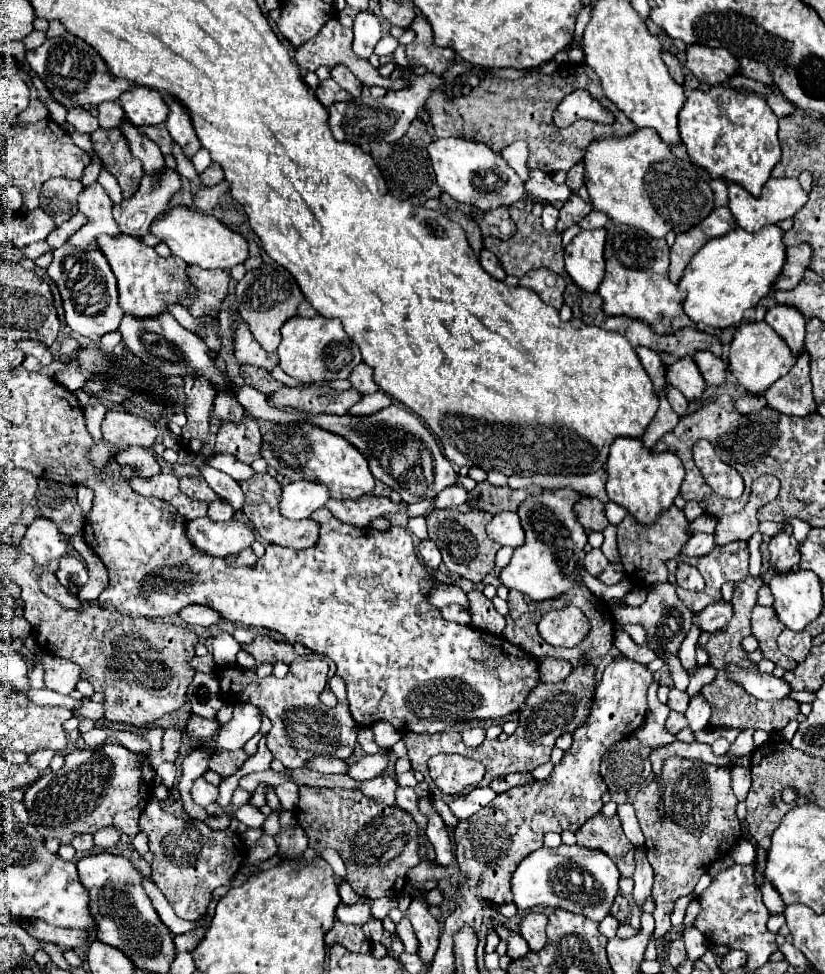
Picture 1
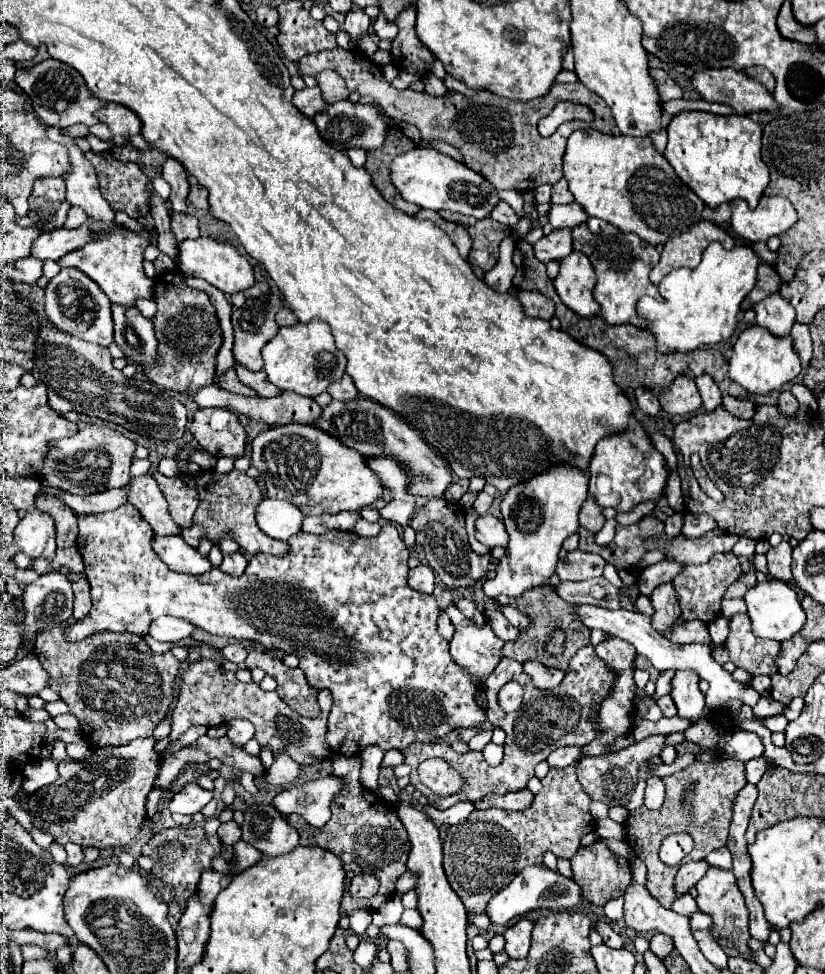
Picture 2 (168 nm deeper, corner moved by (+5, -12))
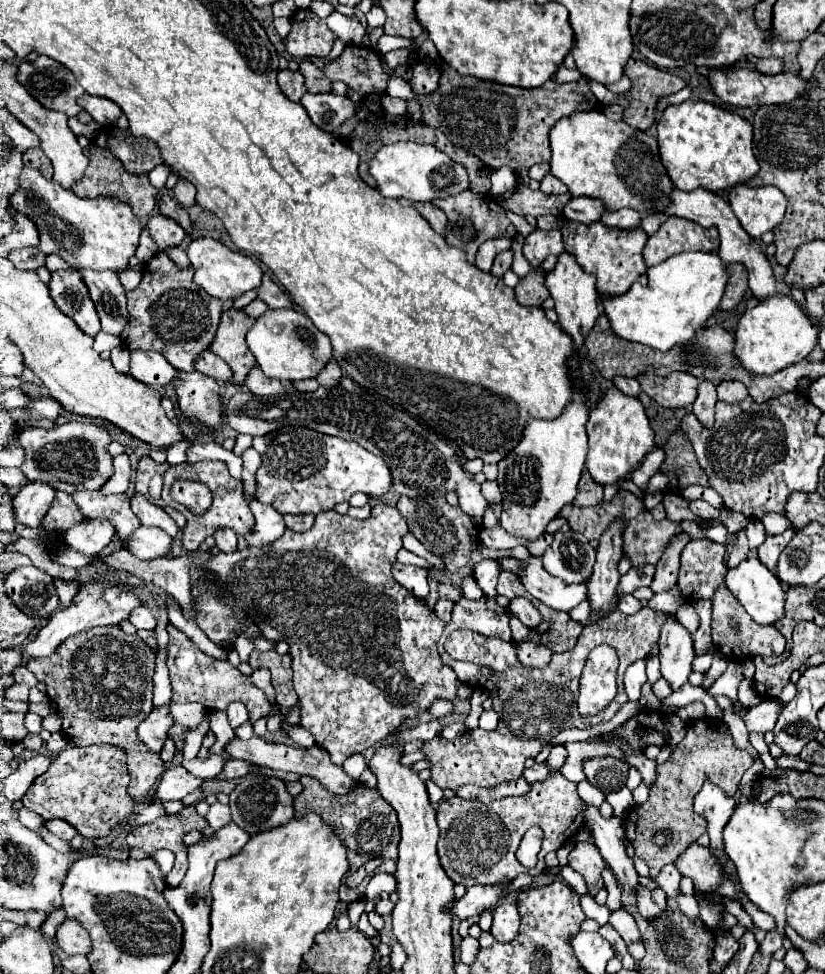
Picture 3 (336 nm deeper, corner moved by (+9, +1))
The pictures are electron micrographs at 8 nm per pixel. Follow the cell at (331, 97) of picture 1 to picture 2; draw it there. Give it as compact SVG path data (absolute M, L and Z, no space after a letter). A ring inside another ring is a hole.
M318 86L296 90L292 104L294 104L304 116L308 116L308 118L312 118L316 112L322 112L322 110L328 106L328 104L322 100L322 96L320 96Z

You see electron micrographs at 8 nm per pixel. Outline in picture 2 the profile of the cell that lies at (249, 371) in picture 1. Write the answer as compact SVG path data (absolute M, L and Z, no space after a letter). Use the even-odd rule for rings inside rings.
M234 368L226 370L226 372L224 372L224 376L218 376L216 380L218 380L218 386L220 386L220 388L224 388L224 390L228 390L228 392L242 394L242 396L256 396L256 392L254 392L252 388L244 386L244 384L238 380L238 376L236 376L236 370L234 370Z

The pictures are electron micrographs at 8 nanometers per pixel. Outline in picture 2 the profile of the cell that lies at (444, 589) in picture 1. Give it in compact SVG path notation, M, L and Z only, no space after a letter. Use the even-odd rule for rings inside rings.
M448 606L448 616L456 628L454 638L450 640L450 646L454 650L466 650L468 654L450 654L452 660L478 684L484 686L486 676L494 670L498 660L502 660L502 646L504 640L500 640L490 624L486 622L484 626L472 624L458 608Z

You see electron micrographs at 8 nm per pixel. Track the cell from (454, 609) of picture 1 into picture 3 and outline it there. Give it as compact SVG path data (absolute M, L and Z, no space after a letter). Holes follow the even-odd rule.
M438 599L436 607L434 607L434 613L436 613L436 617L438 617L438 619L442 619L444 623L448 623L448 621L450 621L452 607L454 607L454 603L452 603L452 601L448 601L448 599Z

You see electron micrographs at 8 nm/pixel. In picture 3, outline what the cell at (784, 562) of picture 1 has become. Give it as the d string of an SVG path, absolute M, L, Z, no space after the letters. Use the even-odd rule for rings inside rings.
M788 529L788 531L782 533L782 535L766 535L766 541L758 547L758 559L760 559L766 567L770 567L770 569L774 571L776 565L778 565L778 557L780 557L782 549L790 543L792 535L794 535L792 529Z

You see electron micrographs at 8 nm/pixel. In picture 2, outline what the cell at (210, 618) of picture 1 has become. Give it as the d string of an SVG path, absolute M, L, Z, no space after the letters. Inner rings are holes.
M160 616L158 620L154 620L154 624L150 624L148 634L160 642L180 642L182 638L192 636L194 630L196 626L186 620L178 620L172 616Z

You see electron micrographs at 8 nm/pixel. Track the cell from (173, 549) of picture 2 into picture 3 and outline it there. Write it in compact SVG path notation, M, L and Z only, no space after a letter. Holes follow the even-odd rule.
M140 527L130 539L130 553L140 559L162 559L174 549L174 539L160 527Z

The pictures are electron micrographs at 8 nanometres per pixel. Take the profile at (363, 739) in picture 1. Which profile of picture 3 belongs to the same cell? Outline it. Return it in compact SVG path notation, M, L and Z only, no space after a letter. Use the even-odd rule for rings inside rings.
M304 775L300 777L302 783L302 793L294 797L294 809L296 809L296 819L302 819L306 813L316 813L322 817L324 823L332 827L332 831L342 839L342 843L348 849L348 861L350 861L350 871L354 873L360 865L366 861L380 857L380 873L394 873L396 871L396 851L400 843L400 823L396 817L396 811L392 805L388 805L382 795L376 789L368 789L364 785L356 785L352 791L344 795L330 793L318 779Z

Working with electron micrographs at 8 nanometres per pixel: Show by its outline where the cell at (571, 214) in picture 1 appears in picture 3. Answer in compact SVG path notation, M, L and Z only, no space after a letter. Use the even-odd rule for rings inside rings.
M536 229L526 237L524 243L524 255L526 259L538 267L542 265L546 255L560 255L564 251L564 243L562 243L562 233L558 229L550 229L550 231L542 231Z

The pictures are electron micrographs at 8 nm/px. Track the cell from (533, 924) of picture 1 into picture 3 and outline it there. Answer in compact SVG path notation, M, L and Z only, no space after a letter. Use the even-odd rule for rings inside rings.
M500 903L494 909L494 923L490 933L498 943L510 943L518 937L520 927L520 913L514 903Z

